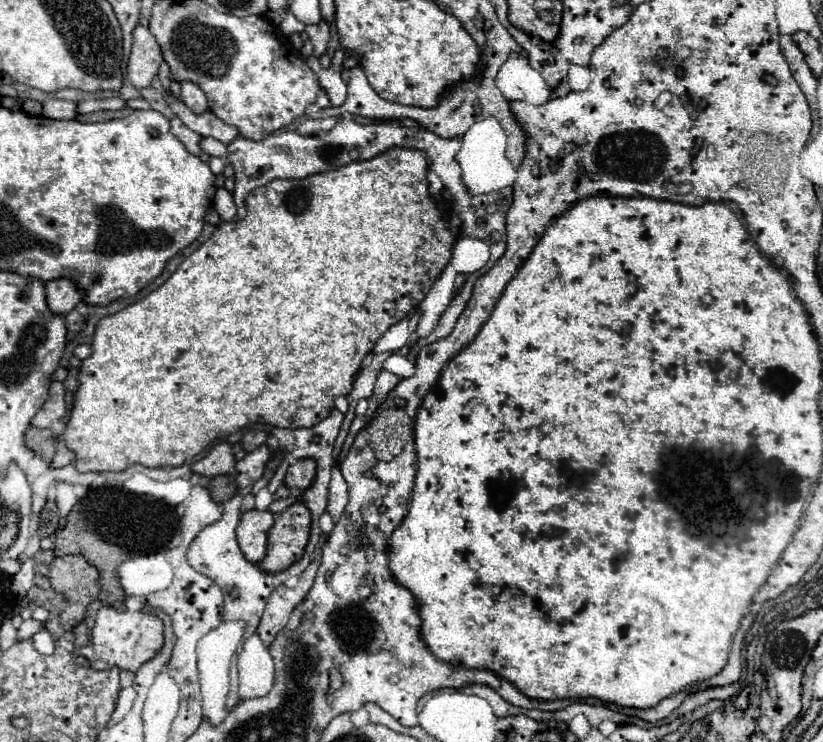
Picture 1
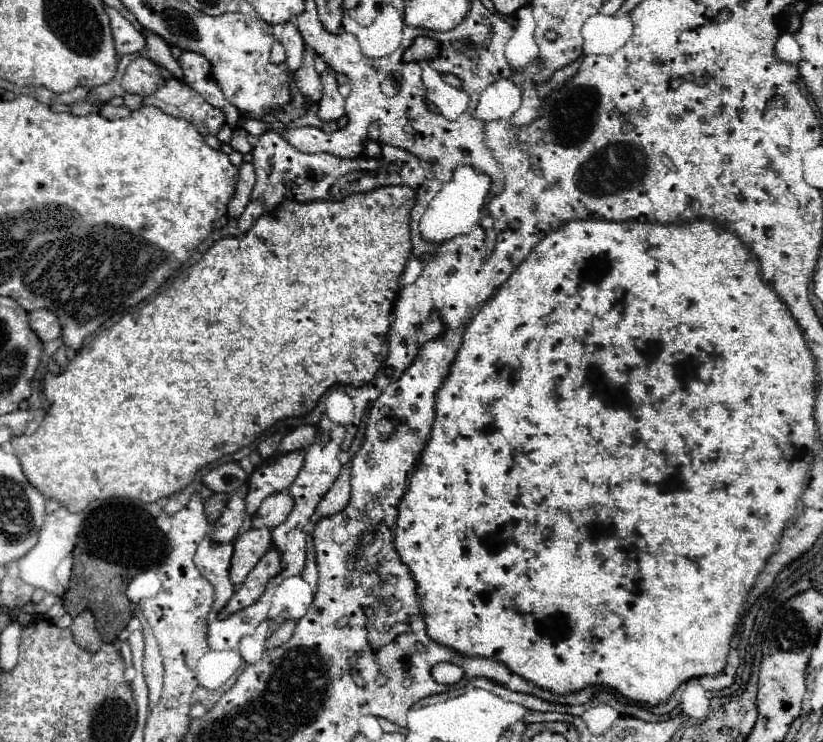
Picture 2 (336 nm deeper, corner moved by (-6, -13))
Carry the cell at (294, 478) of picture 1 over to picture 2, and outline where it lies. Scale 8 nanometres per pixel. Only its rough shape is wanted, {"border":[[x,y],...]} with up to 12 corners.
{"border":[[286,491],[270,495],[256,511],[252,527],[278,527],[294,499]]}

